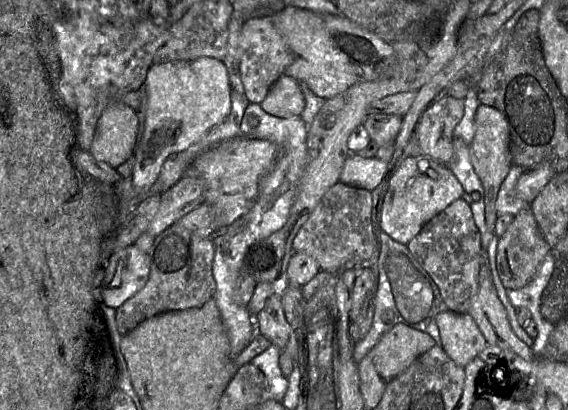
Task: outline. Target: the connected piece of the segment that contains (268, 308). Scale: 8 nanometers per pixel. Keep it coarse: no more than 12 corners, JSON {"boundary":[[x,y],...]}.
{"boundary":[[279,291],[256,315],[259,333],[298,366],[299,342]]}

